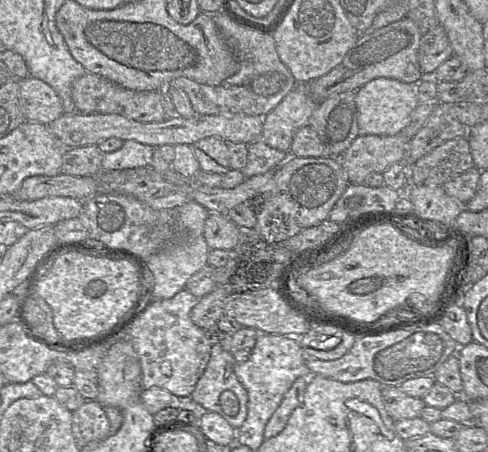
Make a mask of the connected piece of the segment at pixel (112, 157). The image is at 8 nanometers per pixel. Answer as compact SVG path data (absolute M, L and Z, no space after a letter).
M135 140L124 141L122 147L102 154L102 170L150 167L154 148Z

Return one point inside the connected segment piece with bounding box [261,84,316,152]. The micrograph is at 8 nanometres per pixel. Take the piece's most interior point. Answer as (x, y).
(279, 126)

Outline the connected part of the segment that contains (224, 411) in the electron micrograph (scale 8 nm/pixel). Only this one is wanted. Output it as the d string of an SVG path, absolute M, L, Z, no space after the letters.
M218 331L208 333L210 333L212 339L210 358L203 374L196 383L195 389L191 393L191 398L208 411L218 413L235 430L238 430L247 417L248 394L234 373L236 361L233 354L223 350L218 341Z

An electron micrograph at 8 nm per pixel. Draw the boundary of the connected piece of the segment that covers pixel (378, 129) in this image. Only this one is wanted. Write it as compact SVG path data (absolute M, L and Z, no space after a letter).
M384 77L360 87L355 100L360 135L397 135L408 125L410 115L418 105L416 85Z

